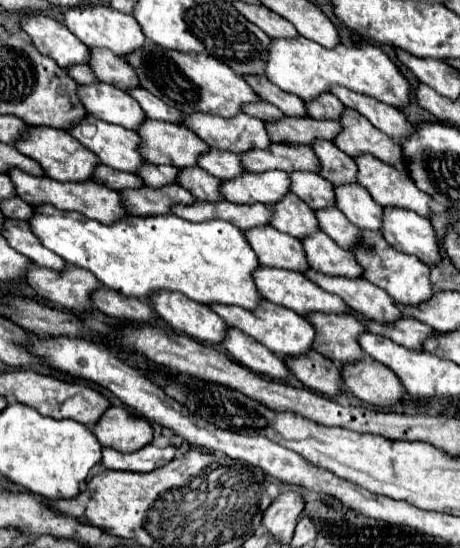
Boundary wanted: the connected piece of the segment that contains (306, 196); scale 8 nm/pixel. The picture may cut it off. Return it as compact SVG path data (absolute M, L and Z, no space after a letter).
M291 173L291 185L295 187L295 195L301 197L311 209L329 209L335 207L335 187L331 181L323 179L317 173Z

